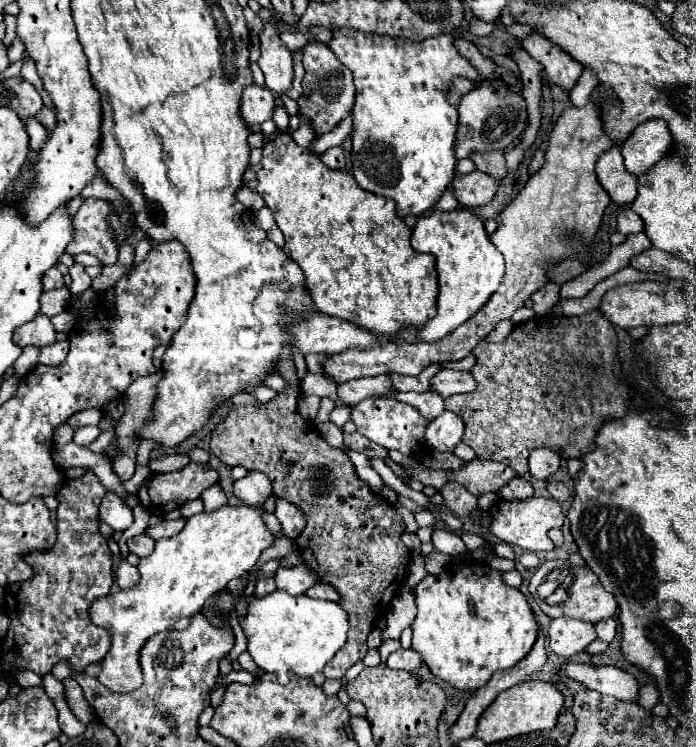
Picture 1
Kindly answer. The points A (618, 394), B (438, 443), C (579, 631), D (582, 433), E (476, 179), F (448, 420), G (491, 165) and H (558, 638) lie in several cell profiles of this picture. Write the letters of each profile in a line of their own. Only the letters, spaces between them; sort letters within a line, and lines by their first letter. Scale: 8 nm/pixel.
A D
B F
C H
E
G

